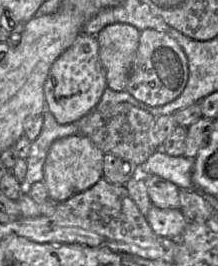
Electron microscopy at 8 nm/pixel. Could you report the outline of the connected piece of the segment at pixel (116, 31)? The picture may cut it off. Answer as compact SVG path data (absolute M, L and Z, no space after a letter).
M115 23L103 28L97 37L99 58L106 71L107 87L125 91L139 45L140 31L132 25Z

